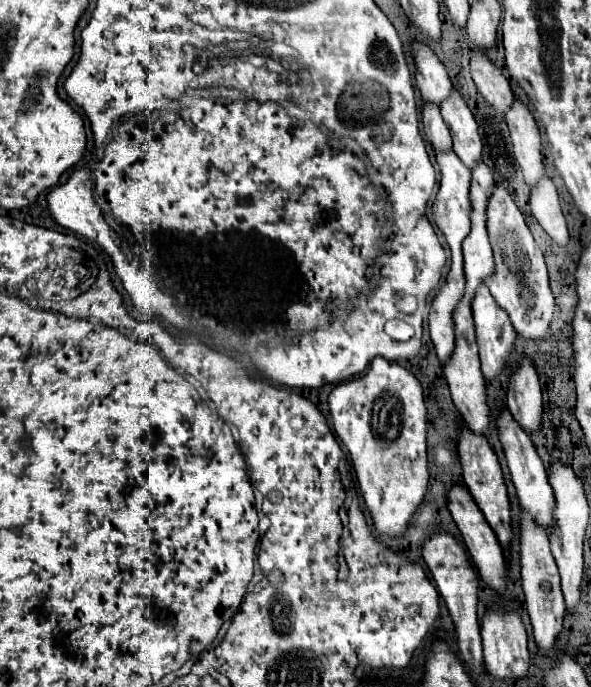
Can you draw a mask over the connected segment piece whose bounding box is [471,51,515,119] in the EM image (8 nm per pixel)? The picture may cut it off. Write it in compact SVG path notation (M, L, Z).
M475 51L471 55L471 75L483 99L493 107L499 117L505 119L505 113L507 109L511 109L515 99L505 75L487 57L479 57L479 53Z

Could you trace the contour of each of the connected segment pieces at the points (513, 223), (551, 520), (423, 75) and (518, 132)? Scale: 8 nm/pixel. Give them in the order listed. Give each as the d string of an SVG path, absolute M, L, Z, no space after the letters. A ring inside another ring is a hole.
M495 187L487 209L487 229L495 253L495 277L487 287L501 309L507 311L515 331L527 341L543 341L549 337L549 327L555 317L555 299L547 281L547 267L541 249L537 247L523 213L503 187Z
M507 409L501 413L501 417L497 421L497 429L499 429L499 439L501 439L501 445L503 445L507 463L509 463L511 479L517 489L521 509L527 511L533 517L535 525L539 525L551 537L551 533L555 533L555 517L553 517L555 493L553 493L553 487L549 485L543 461L537 455L533 441L527 437L527 433L523 433L523 429L519 429L519 425L515 425L515 419L511 417L511 413Z
M423 43L413 45L413 57L415 57L415 81L423 101L441 107L441 103L453 91L453 85L443 63L437 59L431 47Z
M515 99L511 113L507 113L507 125L513 141L513 153L521 165L525 183L529 189L535 189L545 177L543 157L541 157L541 135L531 111Z

